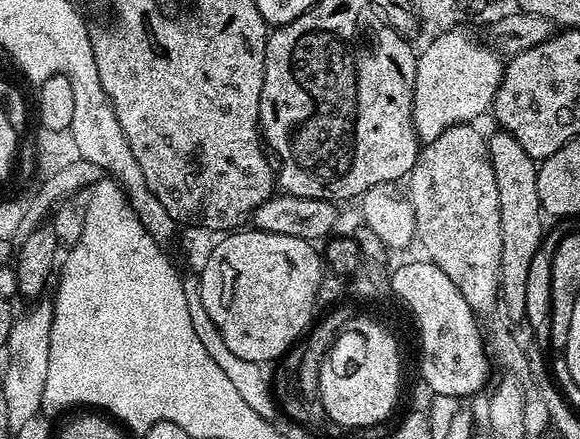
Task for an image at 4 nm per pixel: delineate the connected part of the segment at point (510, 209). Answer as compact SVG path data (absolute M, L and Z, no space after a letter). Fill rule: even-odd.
M498 128L488 139L487 150L490 153L492 170L496 176L497 195L500 202L501 257L499 274L500 302L505 308L507 319L525 319L524 299L526 299L526 281L532 265L532 256L541 248L544 235L542 218L544 211L540 204L540 192L536 192L536 176L539 163L524 148L520 148L516 136Z

